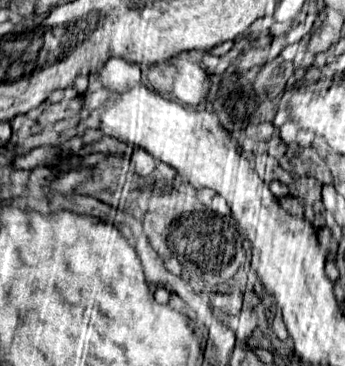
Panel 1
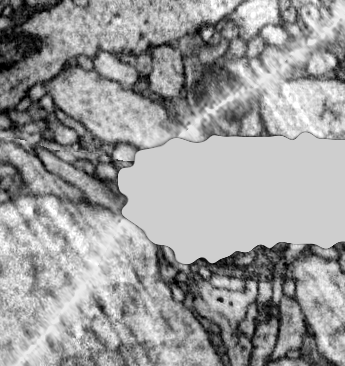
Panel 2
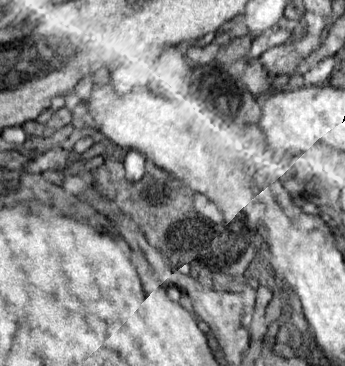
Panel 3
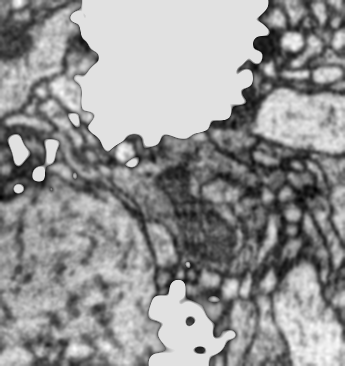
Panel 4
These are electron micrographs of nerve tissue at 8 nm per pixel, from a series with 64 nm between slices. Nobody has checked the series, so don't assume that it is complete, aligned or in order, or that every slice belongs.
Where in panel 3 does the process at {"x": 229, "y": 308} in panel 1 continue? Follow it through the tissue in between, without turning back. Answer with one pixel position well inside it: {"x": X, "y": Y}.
{"x": 245, "y": 292}

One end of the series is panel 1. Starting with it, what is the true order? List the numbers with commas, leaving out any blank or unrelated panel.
1, 3, 2, 4

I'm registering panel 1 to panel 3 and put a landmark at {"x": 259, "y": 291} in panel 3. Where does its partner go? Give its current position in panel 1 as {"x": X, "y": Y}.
{"x": 246, "y": 295}

